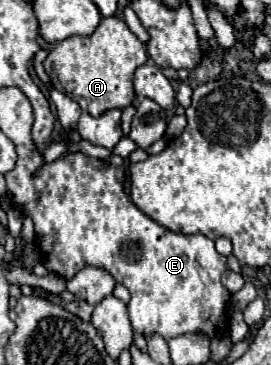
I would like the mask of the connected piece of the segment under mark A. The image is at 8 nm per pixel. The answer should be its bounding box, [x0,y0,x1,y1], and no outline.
[44,18,146,116]

